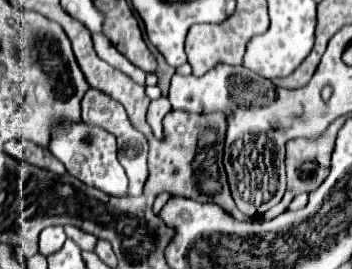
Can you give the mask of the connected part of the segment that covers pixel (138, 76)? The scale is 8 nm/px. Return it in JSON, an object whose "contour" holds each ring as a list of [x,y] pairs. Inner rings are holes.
{"contour":[[[93,33],[91,37],[93,37],[95,51],[97,51],[97,55],[99,55],[103,61],[107,61],[107,63],[113,65],[115,69],[123,71],[125,75],[131,77],[136,83],[145,85],[146,73],[133,65],[126,57],[123,57],[109,41],[105,41],[105,35]]]}

